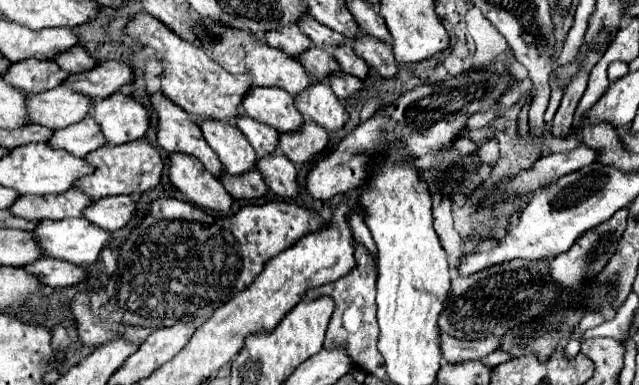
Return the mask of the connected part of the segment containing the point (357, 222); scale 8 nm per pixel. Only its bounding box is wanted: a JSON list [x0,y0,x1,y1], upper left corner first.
[348,212,376,256]

